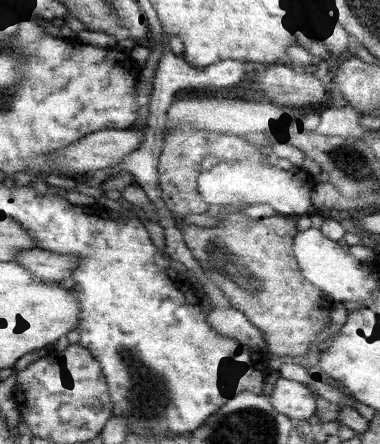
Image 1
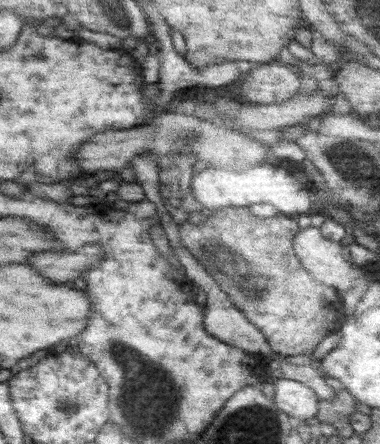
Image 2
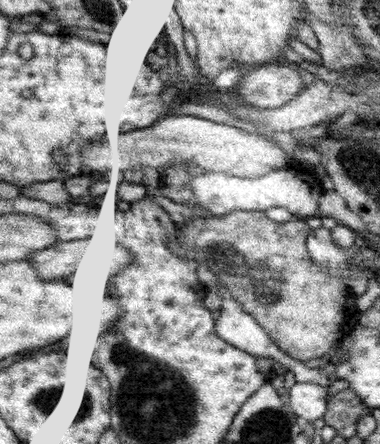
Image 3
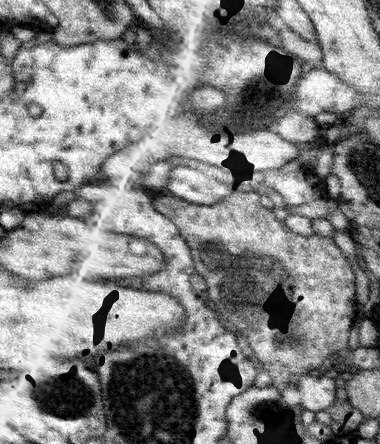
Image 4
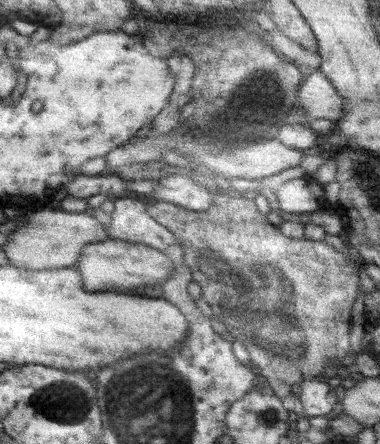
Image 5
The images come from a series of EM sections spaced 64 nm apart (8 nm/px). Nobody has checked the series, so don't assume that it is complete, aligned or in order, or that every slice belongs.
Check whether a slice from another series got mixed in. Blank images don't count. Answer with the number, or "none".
none

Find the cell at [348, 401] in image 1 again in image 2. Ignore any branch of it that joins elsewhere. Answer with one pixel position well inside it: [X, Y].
[222, 319]

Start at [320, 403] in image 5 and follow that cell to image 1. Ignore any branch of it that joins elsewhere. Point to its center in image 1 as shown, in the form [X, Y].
[289, 398]

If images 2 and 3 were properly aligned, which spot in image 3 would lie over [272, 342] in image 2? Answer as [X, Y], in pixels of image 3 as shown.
[284, 346]

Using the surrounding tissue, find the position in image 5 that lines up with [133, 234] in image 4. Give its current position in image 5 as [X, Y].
[130, 240]

